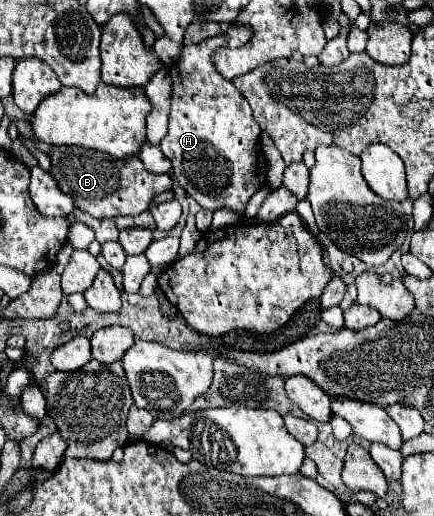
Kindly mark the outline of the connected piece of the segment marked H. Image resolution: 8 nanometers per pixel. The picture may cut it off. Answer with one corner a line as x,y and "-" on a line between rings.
230,27
226,33
206,39
206,43
188,45
184,47
180,61
170,67
172,75
172,111
170,111
170,127
168,135
160,143
162,153
172,161
172,175
180,183
180,187
194,197
200,207
216,211
222,207
232,209
236,215
244,215
248,199
256,193
256,189
264,183
260,173
260,127
252,119
252,111
248,101
242,97
242,93
234,87
230,79
224,79
224,75
218,73
214,65
214,53
222,47
240,47
250,39
250,33
246,27

